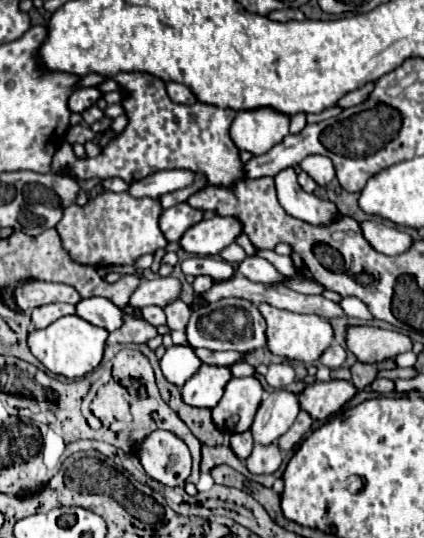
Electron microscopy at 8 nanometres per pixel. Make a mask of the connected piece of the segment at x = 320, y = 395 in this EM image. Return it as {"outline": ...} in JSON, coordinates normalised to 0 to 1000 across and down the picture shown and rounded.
{"outline":[[[785,704],[771,712],[738,712],[715,723],[705,734],[705,753],[738,779],[771,779],[795,768],[818,745],[828,745],[842,730],[842,719],[828,708]]]}

